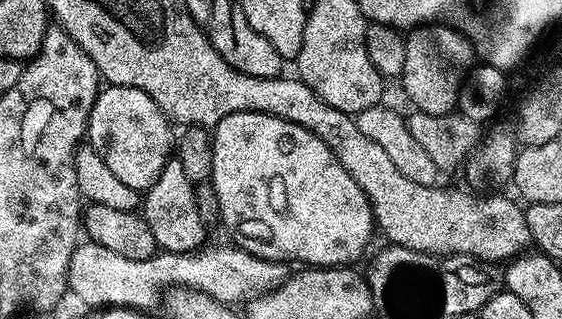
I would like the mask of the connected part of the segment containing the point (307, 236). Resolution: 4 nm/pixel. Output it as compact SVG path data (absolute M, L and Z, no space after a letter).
M235 112L223 116L223 120L219 120L216 126L212 127L211 137L213 139L213 177L211 181L215 188L215 196L219 196L220 225L226 226L233 233L232 241L242 250L272 262L286 264L301 262L297 264L304 264L309 268L324 268L349 266L356 263L353 261L368 248L369 241L372 240L373 234L375 235L371 204L367 200L363 188L359 188L359 184L355 184L355 180L351 180L351 172L347 172L347 168L343 168L343 164L339 164L339 160L335 160L335 152L331 152L331 148L327 148L327 144L323 144L323 140L319 140L319 136L315 136L311 132L307 132L307 128L299 128L299 124L291 124L279 116L260 114L259 112Z

